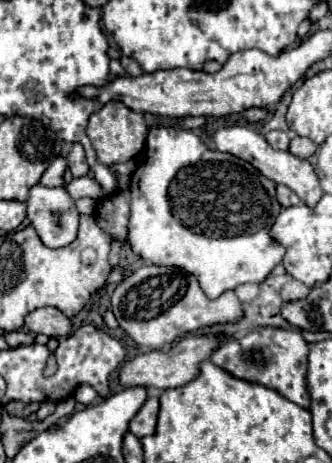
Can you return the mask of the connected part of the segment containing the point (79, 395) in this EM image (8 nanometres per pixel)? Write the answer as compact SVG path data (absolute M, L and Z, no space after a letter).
M86 383L76 389L76 401L84 403L84 405L90 405L90 403L96 399L96 395L98 395L96 389L94 389L94 387L88 387Z

